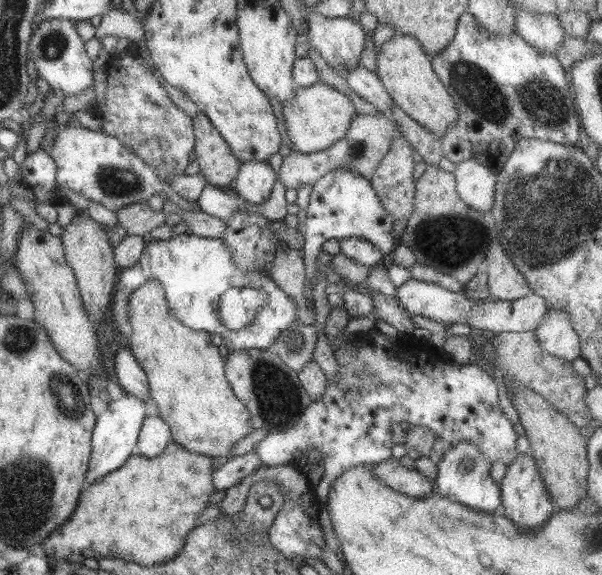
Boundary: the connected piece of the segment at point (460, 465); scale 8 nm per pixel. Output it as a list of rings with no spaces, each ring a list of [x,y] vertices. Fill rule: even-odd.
[[[459,441],[444,451],[436,461],[437,494],[444,496],[447,500],[464,504],[475,512],[493,514],[500,508],[500,487],[490,477],[489,461],[477,451],[477,447],[465,441]]]

